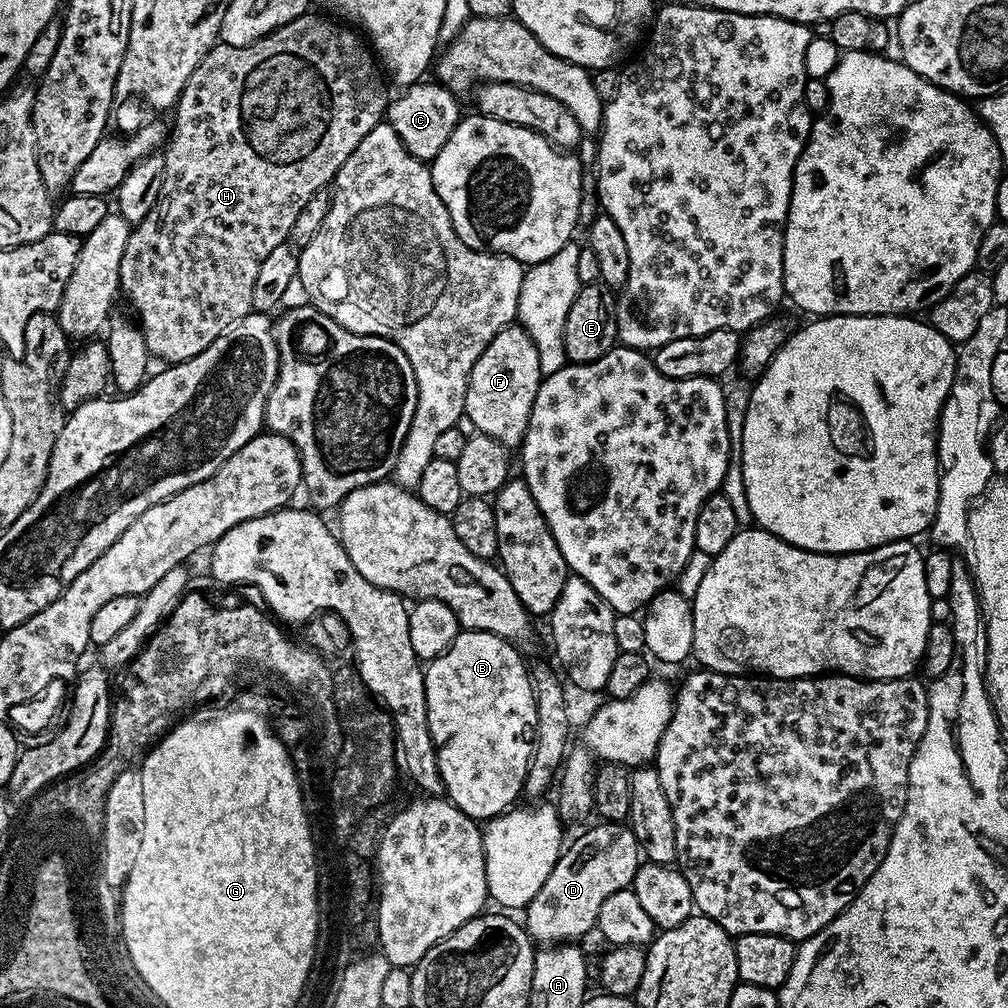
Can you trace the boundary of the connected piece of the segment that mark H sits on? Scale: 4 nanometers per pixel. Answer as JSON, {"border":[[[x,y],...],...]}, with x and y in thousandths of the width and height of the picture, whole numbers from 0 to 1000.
{"border":[[[303,14],[292,18],[292,22],[284,22],[284,26],[272,30],[260,40],[253,40],[251,44],[228,46],[221,42],[215,43],[213,48],[209,48],[202,55],[192,73],[188,73],[179,98],[173,104],[175,120],[172,121],[171,127],[169,123],[169,138],[161,151],[161,188],[149,212],[145,212],[145,216],[141,216],[141,220],[134,223],[133,229],[128,233],[119,265],[119,290],[131,297],[135,313],[139,316],[137,324],[143,330],[148,350],[154,356],[156,353],[157,356],[163,357],[159,359],[179,361],[200,351],[200,347],[204,347],[204,343],[208,343],[212,335],[219,333],[225,325],[232,323],[251,309],[252,280],[256,277],[256,267],[268,253],[268,248],[272,248],[272,244],[283,241],[289,235],[292,216],[296,216],[300,204],[304,204],[304,199],[311,192],[322,189],[328,184],[339,161],[343,161],[343,157],[347,157],[347,153],[355,149],[355,141],[359,141],[359,137],[363,137],[363,133],[367,133],[367,129],[371,129],[371,125],[375,125],[382,118],[387,94],[385,95],[384,89],[381,88],[382,76],[362,37],[340,23],[332,24],[321,16],[310,15]]]}

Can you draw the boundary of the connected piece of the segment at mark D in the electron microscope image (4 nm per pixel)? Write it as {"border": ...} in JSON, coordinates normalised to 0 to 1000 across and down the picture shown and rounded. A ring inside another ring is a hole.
{"border":[[[591,815],[588,821],[583,821],[571,834],[564,836],[557,845],[554,855],[550,859],[550,863],[546,863],[546,871],[542,871],[542,875],[538,879],[538,883],[534,883],[534,887],[530,887],[530,891],[525,895],[522,902],[522,908],[524,908],[524,917],[522,916],[522,924],[529,934],[536,938],[555,938],[561,935],[574,934],[574,929],[579,929],[583,924],[588,924],[591,921],[591,912],[593,911],[593,905],[597,903],[597,895],[601,895],[601,891],[605,891],[605,887],[613,887],[613,883],[624,880],[631,865],[635,862],[637,856],[637,846],[635,844],[635,836],[633,831],[627,826],[626,820],[619,815]]]}

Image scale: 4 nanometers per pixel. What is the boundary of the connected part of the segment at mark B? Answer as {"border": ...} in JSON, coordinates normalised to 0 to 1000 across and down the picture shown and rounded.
{"border":[[[460,625],[453,629],[447,641],[432,655],[421,663],[421,684],[423,685],[423,704],[427,716],[427,728],[433,741],[435,752],[435,764],[438,768],[440,786],[449,800],[458,804],[466,813],[473,815],[483,815],[489,810],[497,809],[517,793],[520,785],[520,774],[524,771],[524,758],[528,754],[528,744],[532,733],[532,687],[528,683],[528,672],[525,660],[520,660],[520,655],[515,651],[513,640],[499,635],[497,631],[491,631],[485,627],[469,627]]]}

